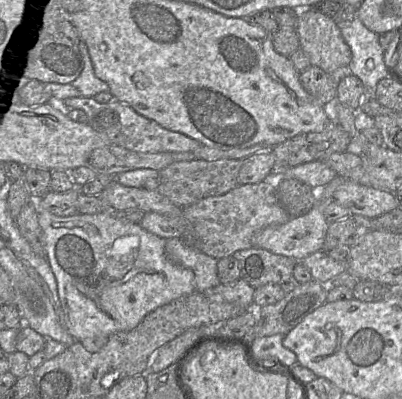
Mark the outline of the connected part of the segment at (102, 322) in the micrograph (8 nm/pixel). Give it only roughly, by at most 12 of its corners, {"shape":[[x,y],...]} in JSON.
{"shape":[[37,212],[65,326],[91,352],[196,291],[166,239]]}

